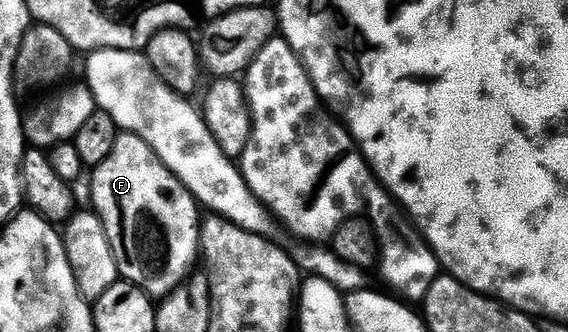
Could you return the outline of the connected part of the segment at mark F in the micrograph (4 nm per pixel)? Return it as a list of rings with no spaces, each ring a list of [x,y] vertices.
[[[121,132],[114,143],[114,151],[91,170],[92,205],[91,208],[102,219],[106,227],[106,239],[114,251],[117,274],[123,280],[134,283],[153,299],[162,299],[170,291],[177,289],[185,277],[193,272],[200,253],[200,226],[202,213],[195,198],[187,187],[162,163],[162,159],[151,147],[133,133]]]

